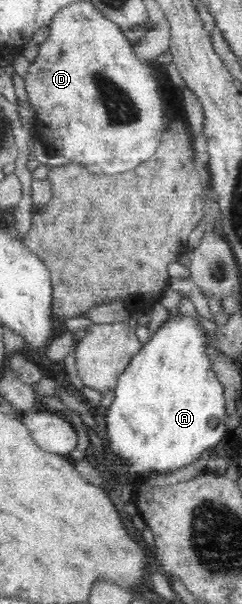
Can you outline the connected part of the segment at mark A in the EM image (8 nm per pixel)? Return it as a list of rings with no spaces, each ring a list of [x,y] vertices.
[[[178,315],[175,319],[164,323],[153,335],[151,335],[149,341],[143,345],[143,349],[130,359],[129,365],[125,368],[125,371],[121,375],[118,375],[116,386],[113,389],[115,397],[111,407],[105,415],[105,423],[107,423],[107,452],[113,455],[113,459],[117,461],[119,469],[123,469],[127,473],[127,481],[131,484],[140,484],[145,482],[150,475],[154,473],[163,475],[169,475],[169,473],[175,473],[191,463],[195,463],[199,457],[203,457],[203,453],[209,451],[209,447],[215,448],[215,445],[221,441],[225,435],[225,398],[223,395],[223,386],[221,382],[214,375],[211,369],[211,362],[207,356],[206,339],[204,338],[205,330],[203,325],[198,319],[192,317],[185,317],[184,315]]]

